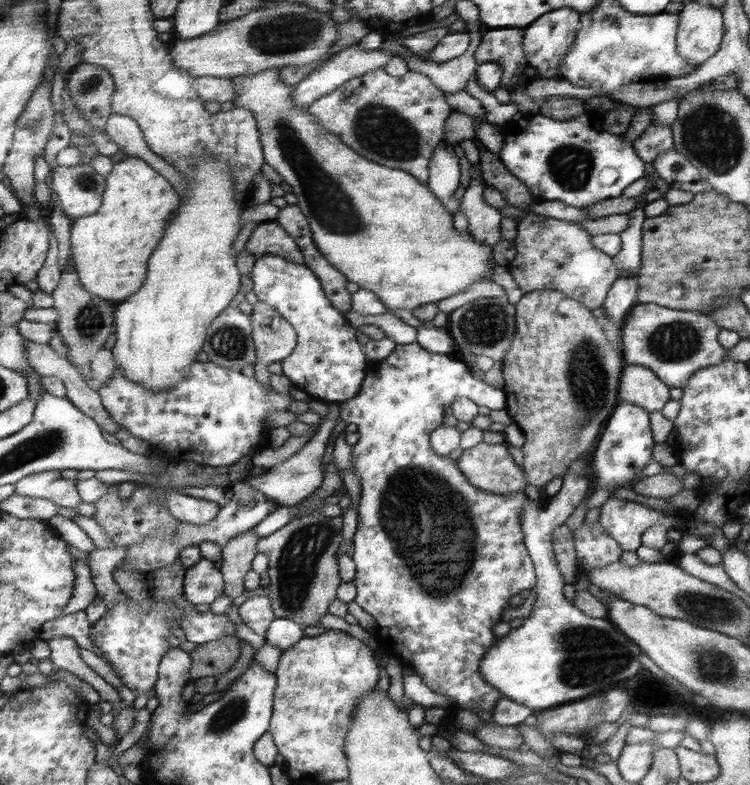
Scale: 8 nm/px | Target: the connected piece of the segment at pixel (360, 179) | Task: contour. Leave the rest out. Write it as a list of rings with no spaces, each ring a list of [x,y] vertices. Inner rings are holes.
[[[269,68],[261,70],[260,72],[251,75],[240,75],[230,77],[235,94],[233,98],[233,106],[238,108],[245,108],[256,117],[258,122],[258,129],[261,132],[261,142],[264,146],[266,154],[266,164],[270,165],[281,177],[286,184],[292,187],[292,194],[296,195],[298,199],[297,206],[302,210],[306,220],[312,226],[313,239],[316,241],[317,248],[320,249],[322,256],[330,262],[340,273],[344,273],[349,282],[358,284],[360,289],[366,289],[378,295],[378,298],[386,305],[388,311],[396,308],[404,308],[412,310],[417,306],[436,303],[439,300],[444,300],[449,296],[458,294],[464,290],[469,284],[476,280],[484,280],[484,278],[491,278],[494,274],[496,265],[494,265],[494,257],[492,256],[492,246],[485,244],[478,244],[477,240],[469,233],[468,230],[456,231],[453,227],[453,214],[442,205],[442,202],[434,196],[432,190],[428,185],[423,185],[412,173],[394,168],[386,168],[376,162],[366,160],[366,157],[360,156],[354,152],[353,148],[344,144],[338,136],[328,134],[326,129],[316,124],[315,118],[309,114],[309,106],[301,107],[293,101],[293,87],[285,83],[281,79],[281,68]]]

